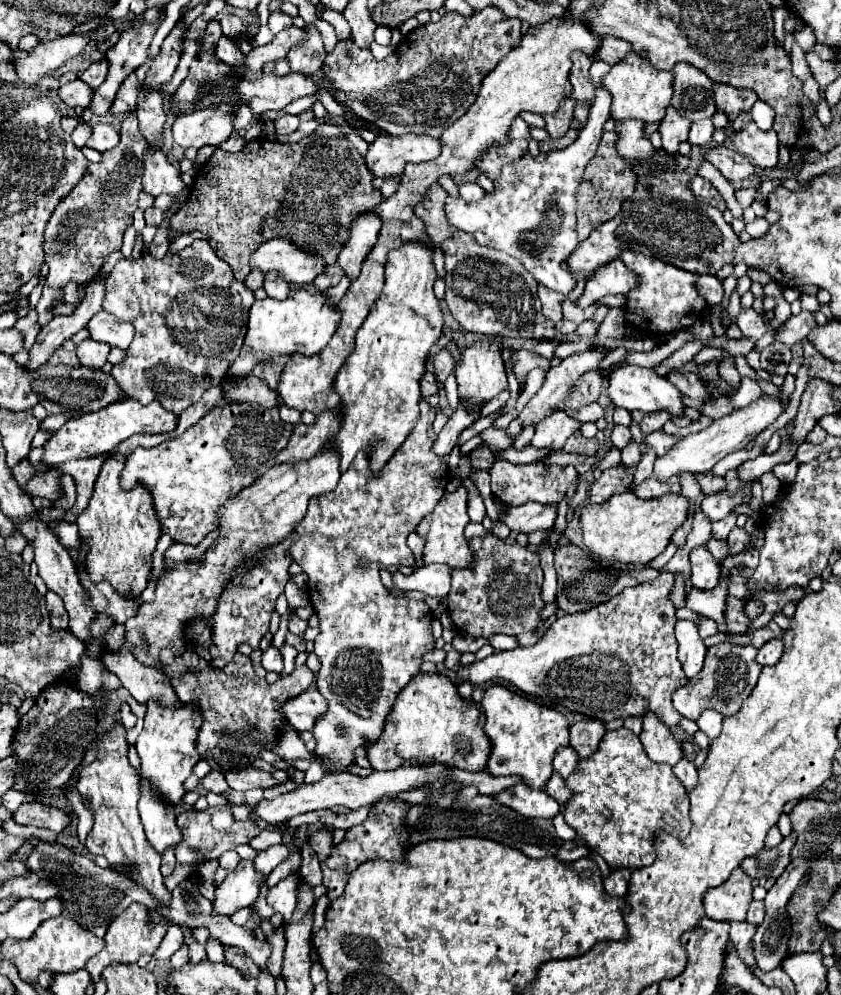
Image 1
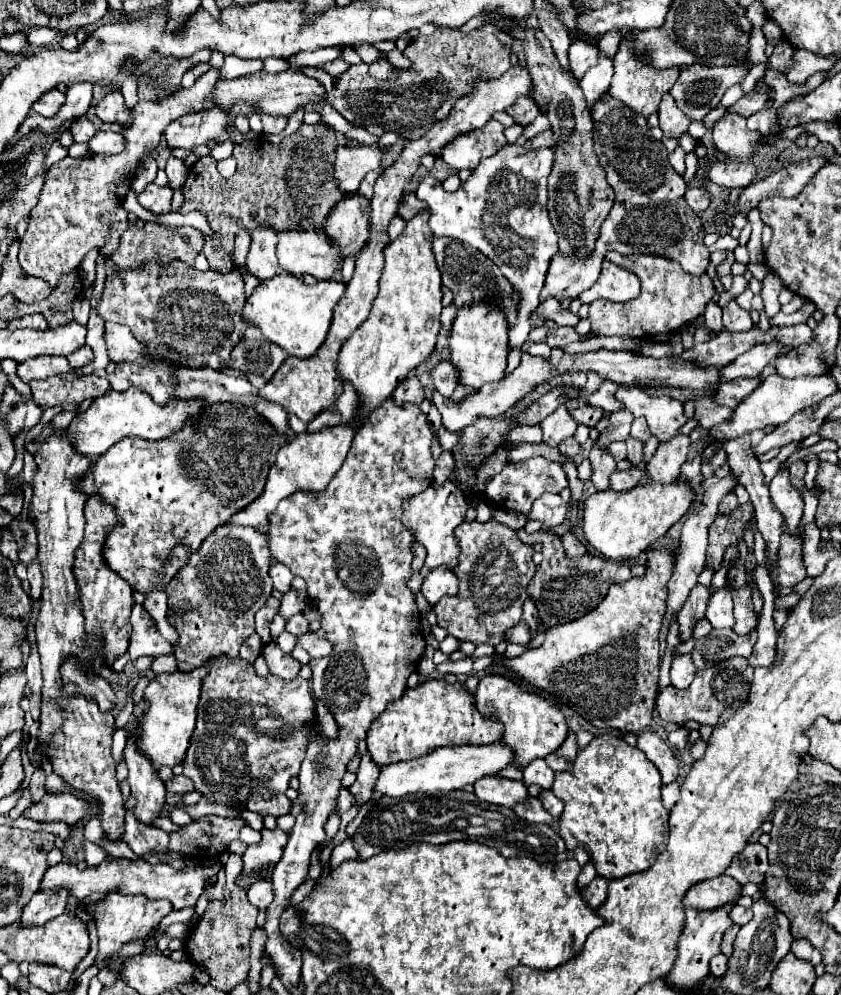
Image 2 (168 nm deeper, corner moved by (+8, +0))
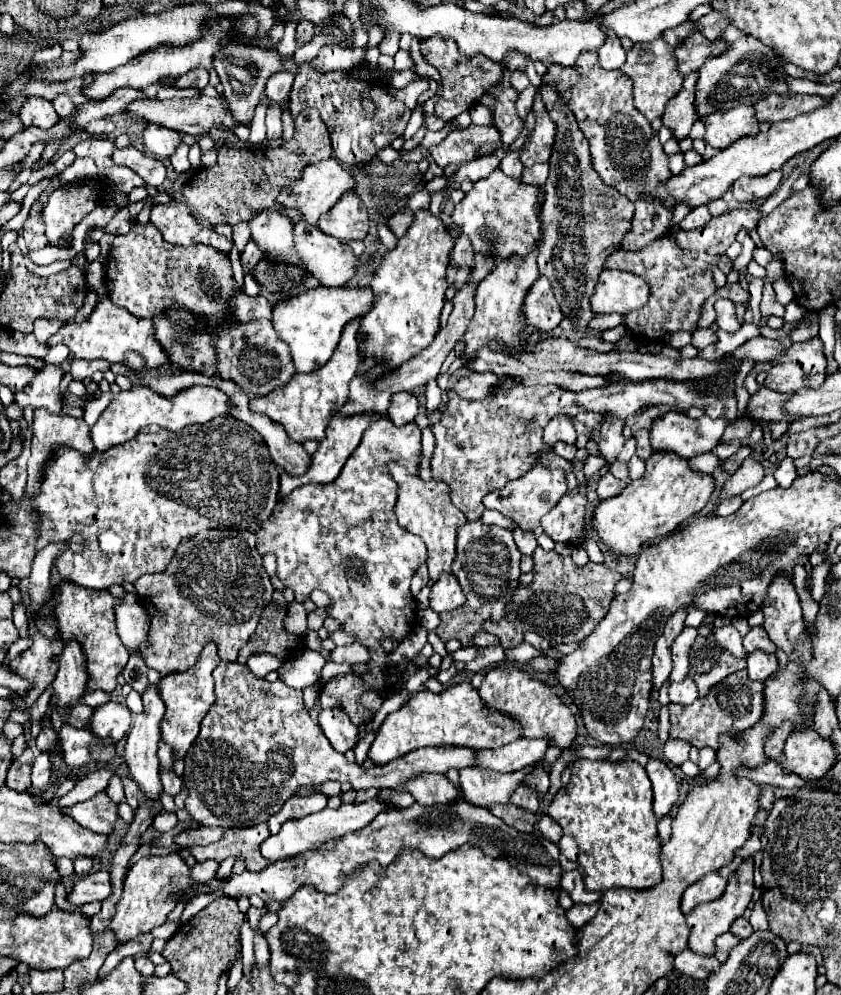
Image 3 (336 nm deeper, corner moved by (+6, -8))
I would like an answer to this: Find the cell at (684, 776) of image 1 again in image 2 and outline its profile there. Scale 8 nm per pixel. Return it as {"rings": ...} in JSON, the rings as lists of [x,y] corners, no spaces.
{"rings":[[[673,781],[673,783],[669,783],[669,785],[663,785],[663,803],[671,809],[673,807],[673,803],[679,799],[679,791],[681,791],[681,785],[679,785],[679,781]]]}

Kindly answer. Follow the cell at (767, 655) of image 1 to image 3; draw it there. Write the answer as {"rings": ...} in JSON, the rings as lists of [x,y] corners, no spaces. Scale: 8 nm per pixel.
{"rings":[[[755,651],[747,655],[747,671],[751,681],[765,681],[771,673],[777,671],[777,657]]]}

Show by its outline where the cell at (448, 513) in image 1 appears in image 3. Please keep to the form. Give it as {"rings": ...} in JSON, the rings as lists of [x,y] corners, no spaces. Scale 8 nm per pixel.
{"rings":[[[389,463],[389,475],[397,483],[397,505],[395,505],[397,521],[403,529],[407,529],[413,535],[423,539],[423,543],[427,545],[427,551],[429,551],[429,559],[427,559],[429,577],[431,577],[431,581],[437,581],[441,573],[451,573],[457,529],[461,525],[465,525],[467,519],[451,503],[449,487],[445,487],[445,483],[423,481],[415,475],[407,473],[407,469],[401,467],[399,463]]]}

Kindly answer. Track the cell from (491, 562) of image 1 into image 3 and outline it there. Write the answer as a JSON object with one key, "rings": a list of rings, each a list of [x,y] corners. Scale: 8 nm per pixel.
{"rings":[[[471,521],[459,527],[457,533],[457,557],[453,561],[453,575],[459,579],[467,601],[455,611],[441,613],[441,623],[435,633],[443,643],[449,639],[459,639],[463,647],[471,647],[471,637],[483,629],[481,625],[485,619],[499,621],[505,615],[505,607],[519,583],[521,553],[513,541],[513,533],[497,525]]]}

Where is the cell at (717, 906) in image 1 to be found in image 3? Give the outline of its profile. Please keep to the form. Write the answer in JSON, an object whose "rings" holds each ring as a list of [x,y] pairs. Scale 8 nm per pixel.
{"rings":[[[719,873],[705,875],[697,883],[693,883],[689,889],[685,889],[683,899],[681,899],[681,911],[687,915],[697,903],[719,899],[725,887],[727,887],[727,879],[723,879]]]}

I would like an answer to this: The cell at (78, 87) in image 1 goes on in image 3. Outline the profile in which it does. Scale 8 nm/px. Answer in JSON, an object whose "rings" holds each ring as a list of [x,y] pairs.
{"rings":[[[31,97],[27,99],[21,109],[19,109],[19,119],[23,123],[23,127],[43,127],[43,129],[49,129],[53,127],[57,121],[59,121],[59,115],[55,113],[53,105],[45,99],[37,99],[37,97]]]}

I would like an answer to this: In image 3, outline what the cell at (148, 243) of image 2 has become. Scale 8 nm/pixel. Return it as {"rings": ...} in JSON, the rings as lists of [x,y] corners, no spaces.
{"rings":[[[135,221],[127,235],[117,235],[113,241],[105,283],[109,287],[111,301],[135,317],[153,319],[175,307],[193,313],[205,323],[201,331],[215,337],[213,347],[219,377],[235,381],[249,395],[267,395],[295,375],[289,347],[277,335],[273,323],[249,321],[245,325],[237,325],[233,321],[229,301],[241,291],[241,285],[233,279],[229,257],[211,245],[177,247],[173,243],[165,243],[153,223],[141,225]]]}

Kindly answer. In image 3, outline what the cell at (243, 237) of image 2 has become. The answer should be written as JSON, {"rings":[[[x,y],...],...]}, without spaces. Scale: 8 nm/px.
{"rings":[[[247,223],[233,225],[233,243],[235,243],[235,247],[239,249],[239,253],[243,253],[249,237],[251,237],[251,235],[249,235],[249,225],[247,225]]]}

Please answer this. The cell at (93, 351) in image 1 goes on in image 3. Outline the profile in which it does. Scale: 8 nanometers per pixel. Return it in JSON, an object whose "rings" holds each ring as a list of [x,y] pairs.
{"rings":[[[73,359],[71,361],[71,375],[75,381],[85,381],[97,371],[106,372],[110,369],[110,363],[105,360],[83,361]]]}

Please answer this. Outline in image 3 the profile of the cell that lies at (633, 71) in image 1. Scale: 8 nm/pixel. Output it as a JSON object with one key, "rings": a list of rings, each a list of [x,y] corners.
{"rings":[[[663,39],[655,41],[655,47],[645,49],[643,45],[635,45],[627,51],[627,61],[621,71],[633,81],[633,97],[635,109],[643,113],[649,121],[663,115],[663,109],[671,97],[675,97],[683,87],[683,75],[677,71],[677,59],[673,47],[667,45]]]}

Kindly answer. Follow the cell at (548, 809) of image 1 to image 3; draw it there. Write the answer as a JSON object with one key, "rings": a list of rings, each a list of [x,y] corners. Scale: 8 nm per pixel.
{"rings":[[[467,767],[459,771],[459,785],[469,803],[479,807],[491,807],[493,803],[507,803],[523,777],[523,771],[497,775],[481,767]]]}

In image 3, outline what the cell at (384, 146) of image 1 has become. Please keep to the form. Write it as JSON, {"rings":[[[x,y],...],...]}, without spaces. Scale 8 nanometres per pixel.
{"rings":[[[331,157],[327,161],[307,165],[297,181],[293,181],[287,187],[281,187],[277,203],[285,209],[297,209],[303,221],[307,221],[309,225],[317,225],[317,219],[323,215],[323,211],[329,211],[329,207],[333,207],[333,203],[337,203],[337,199],[349,189],[355,189],[353,175],[347,169],[343,169],[337,159]]]}

